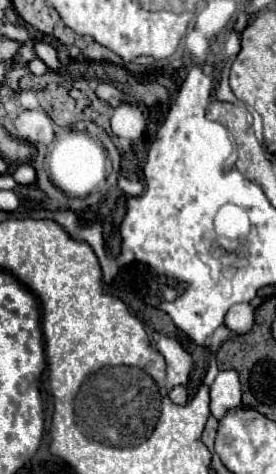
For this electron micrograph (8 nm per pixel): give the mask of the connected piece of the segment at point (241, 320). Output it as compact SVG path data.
M236 303L234 307L230 307L230 311L226 313L224 325L236 333L246 333L250 331L250 327L254 325L254 313L256 309L250 303Z

